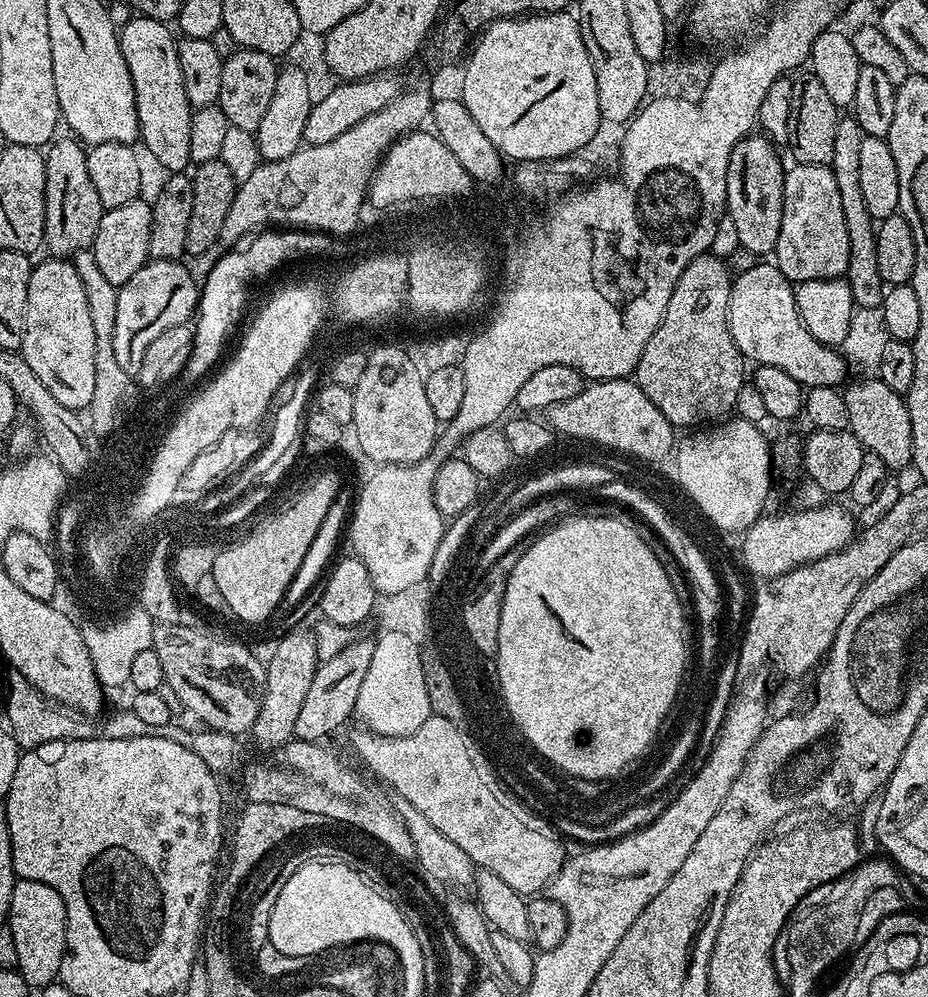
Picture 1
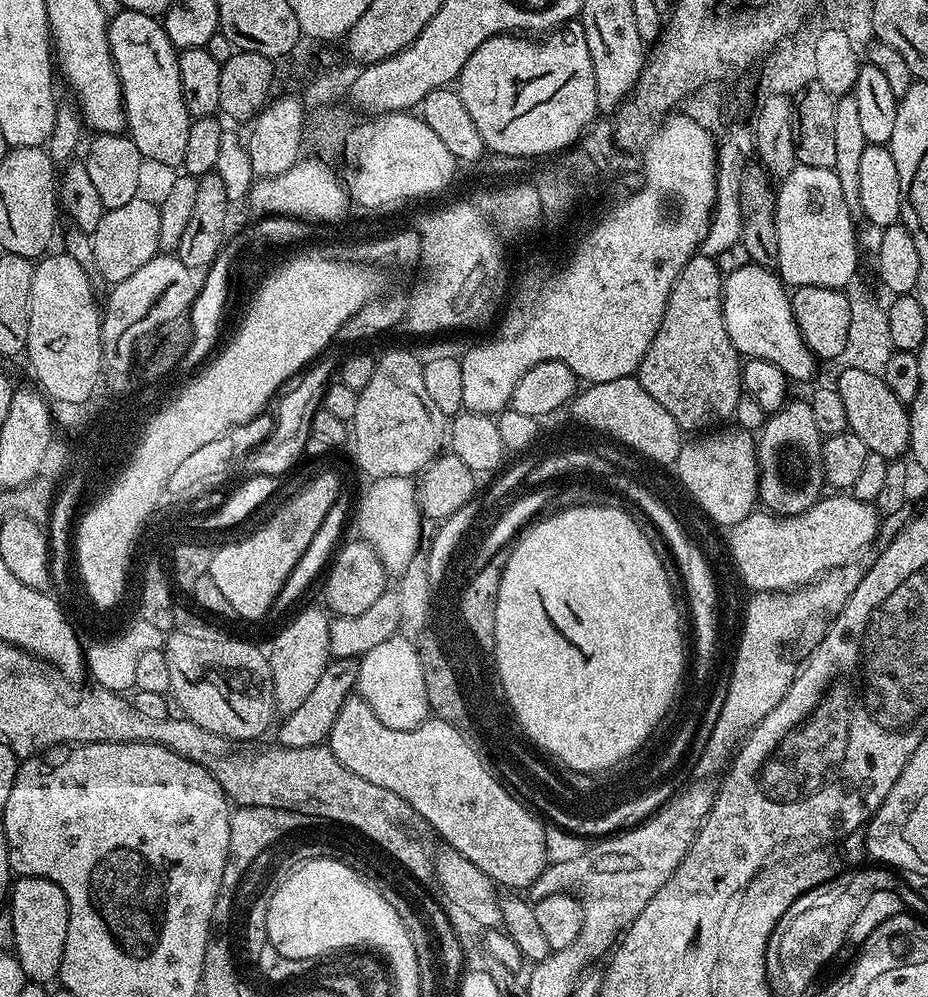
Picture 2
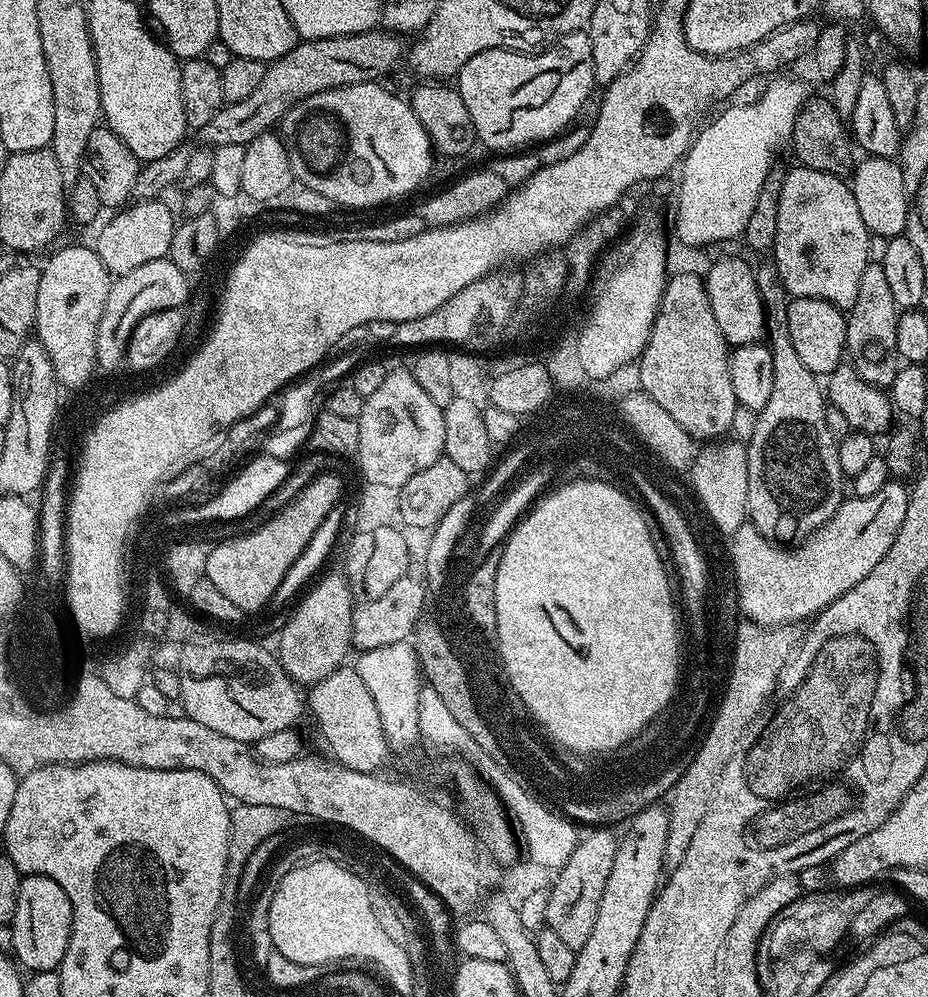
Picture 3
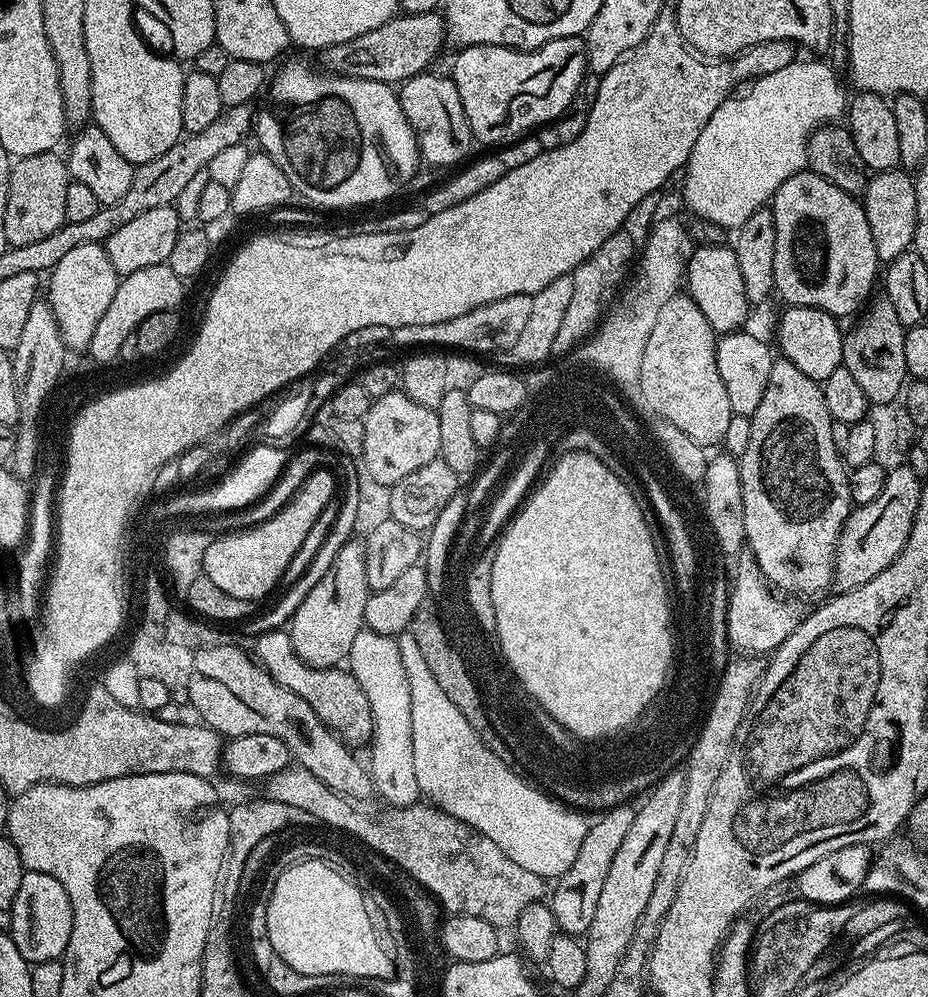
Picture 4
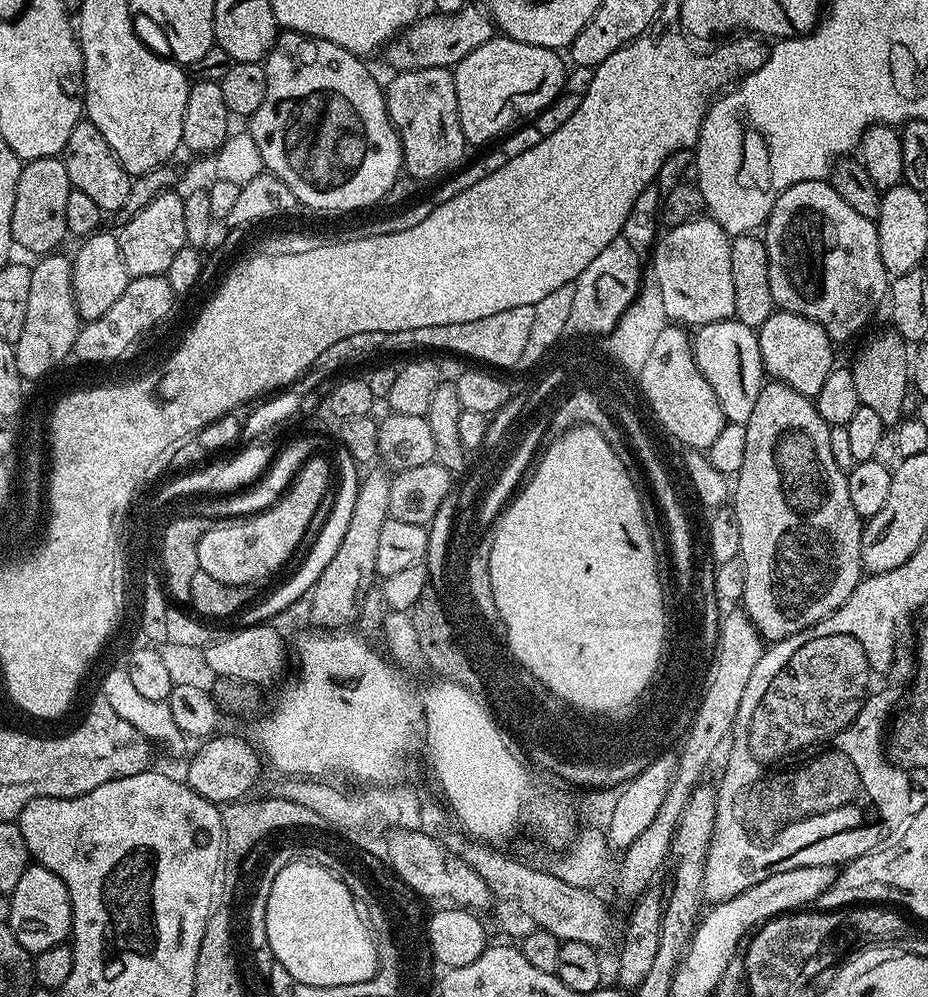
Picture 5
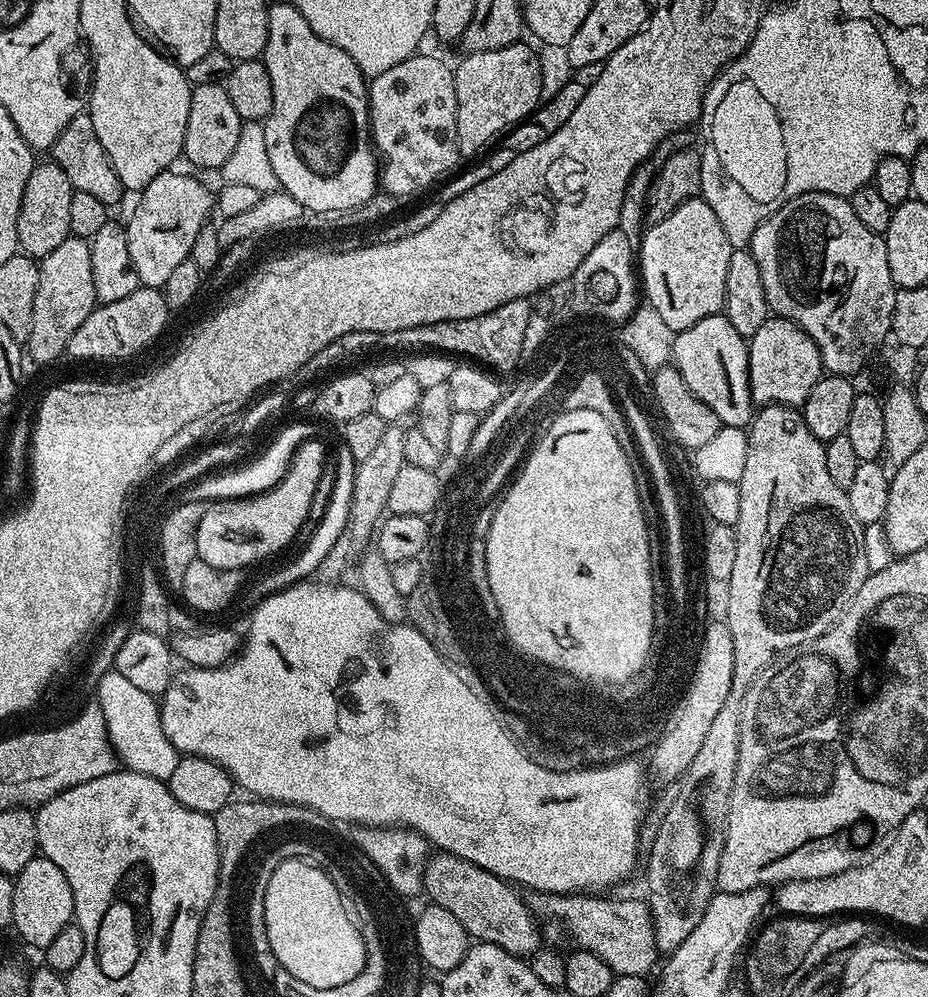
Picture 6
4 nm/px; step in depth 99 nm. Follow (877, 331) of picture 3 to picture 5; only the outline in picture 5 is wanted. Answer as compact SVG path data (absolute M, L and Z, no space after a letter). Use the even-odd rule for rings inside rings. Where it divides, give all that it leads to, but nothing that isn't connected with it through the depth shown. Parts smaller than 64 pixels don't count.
M888 330L866 345L850 366L861 407L877 411L884 425L890 428L901 421L905 396L910 390L910 354L906 348L905 341L895 331Z

